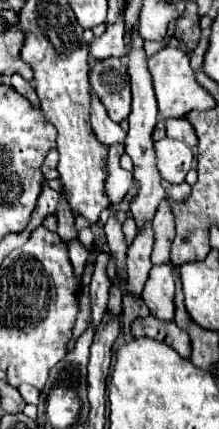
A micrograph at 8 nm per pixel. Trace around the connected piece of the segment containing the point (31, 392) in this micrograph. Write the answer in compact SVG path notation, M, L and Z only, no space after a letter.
M20 385L18 387L18 391L20 391L20 395L24 397L24 401L27 404L38 405L40 398L40 391L36 389L36 387L32 387L32 385Z

